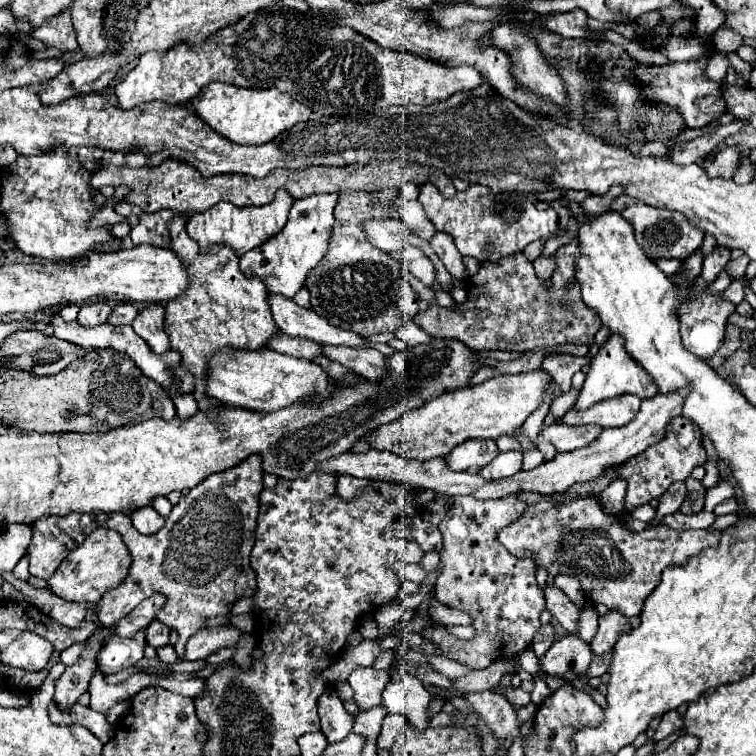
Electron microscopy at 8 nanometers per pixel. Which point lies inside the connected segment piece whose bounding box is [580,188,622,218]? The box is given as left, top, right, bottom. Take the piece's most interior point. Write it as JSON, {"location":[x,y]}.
{"location":[595,205]}

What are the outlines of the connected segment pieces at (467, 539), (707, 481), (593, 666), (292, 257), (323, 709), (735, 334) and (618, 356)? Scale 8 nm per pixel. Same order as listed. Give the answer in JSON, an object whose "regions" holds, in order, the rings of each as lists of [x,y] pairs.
{"regions":[[[[440,496],[448,498],[450,506],[440,522],[444,548],[440,554],[442,572],[434,584],[438,602],[464,610],[474,618],[476,638],[458,640],[442,626],[430,624],[422,636],[442,644],[448,658],[482,670],[498,658],[512,658],[532,644],[532,636],[540,628],[540,612],[544,610],[544,592],[536,584],[536,570],[532,560],[518,560],[496,538],[498,530],[514,522],[526,504],[516,496],[498,500],[476,500],[470,496]]],[[[704,444],[706,452],[708,452],[708,462],[704,464],[706,468],[706,476],[702,480],[702,486],[704,488],[712,488],[720,482],[720,474],[718,474],[718,468],[716,468],[716,462],[718,462],[718,456],[714,456],[714,448],[710,448],[710,444]]],[[[606,654],[602,658],[594,656],[588,670],[586,670],[586,676],[602,676],[608,670],[608,664],[610,664],[610,654]]],[[[314,194],[310,198],[296,200],[288,214],[288,224],[280,234],[268,240],[240,258],[240,272],[248,278],[258,276],[270,294],[282,294],[286,298],[294,298],[298,290],[304,286],[308,272],[322,260],[328,250],[332,224],[334,224],[334,206],[338,194]]],[[[328,688],[318,698],[318,716],[322,724],[322,734],[328,738],[328,742],[342,740],[350,734],[350,728],[354,724],[354,716],[350,716],[338,696],[336,690]]],[[[726,326],[726,340],[724,340],[724,344],[720,346],[720,350],[710,358],[710,360],[706,360],[712,368],[718,368],[720,364],[722,364],[722,360],[726,358],[726,356],[730,356],[730,352],[734,352],[736,348],[738,348],[738,344],[740,344],[740,328],[738,326]]],[[[610,336],[608,342],[598,350],[598,354],[590,362],[590,372],[586,376],[584,388],[578,394],[574,410],[588,410],[600,400],[616,398],[622,394],[636,394],[640,398],[652,398],[654,394],[658,394],[658,388],[654,388],[654,382],[650,380],[650,376],[646,376],[646,372],[642,372],[642,368],[634,364],[634,358],[626,352],[626,348],[622,348],[622,340],[618,340],[618,336]]]]}

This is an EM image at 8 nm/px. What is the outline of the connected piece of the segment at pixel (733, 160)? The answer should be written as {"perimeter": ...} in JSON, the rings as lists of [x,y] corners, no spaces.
{"perimeter":[[[724,148],[720,154],[706,158],[702,162],[706,168],[708,176],[722,176],[722,178],[732,178],[736,166],[738,166],[738,148]]]}

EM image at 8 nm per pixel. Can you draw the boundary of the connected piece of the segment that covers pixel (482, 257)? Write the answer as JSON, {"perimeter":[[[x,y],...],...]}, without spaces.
{"perimeter":[[[424,184],[420,188],[418,200],[428,220],[434,224],[434,228],[450,234],[462,256],[474,256],[480,262],[486,262],[486,260],[494,262],[494,260],[500,260],[502,256],[522,252],[530,242],[548,238],[550,234],[556,234],[558,230],[558,214],[554,210],[538,210],[530,200],[522,200],[516,194],[490,194],[484,186],[476,186],[474,190],[466,190],[466,192],[456,192],[454,198],[446,200],[442,198],[442,194],[438,192],[434,184]]]}

